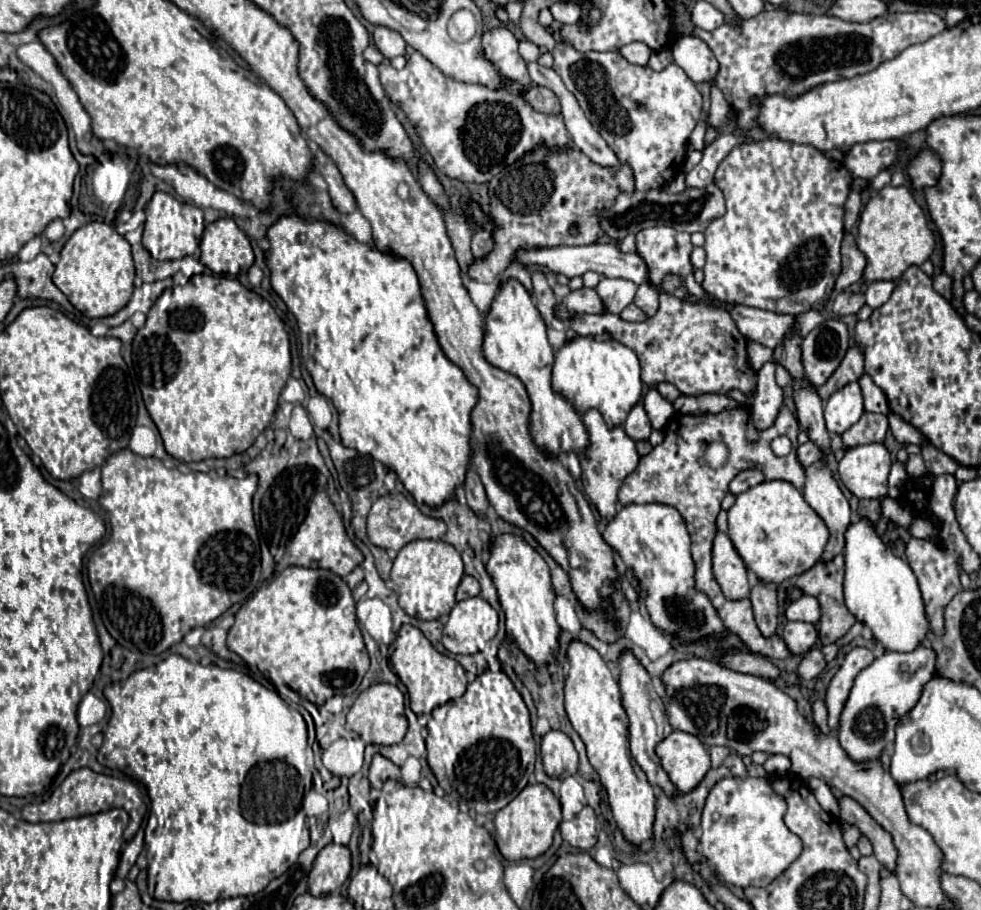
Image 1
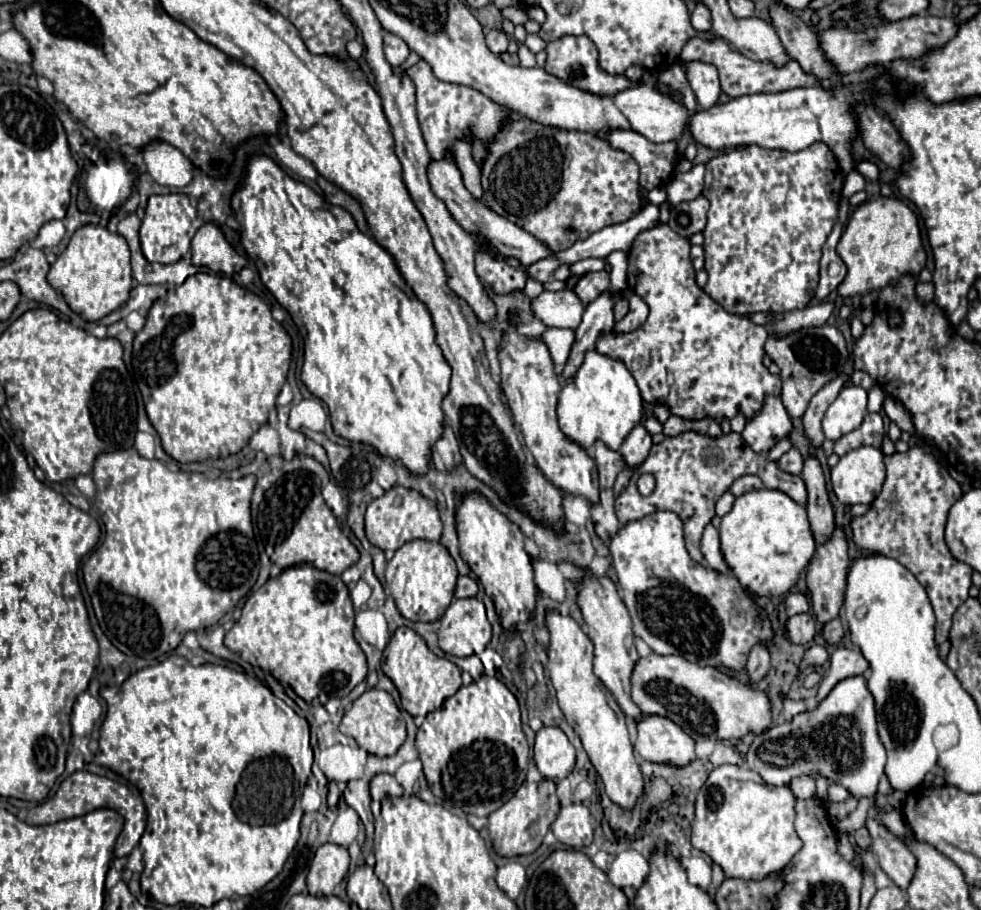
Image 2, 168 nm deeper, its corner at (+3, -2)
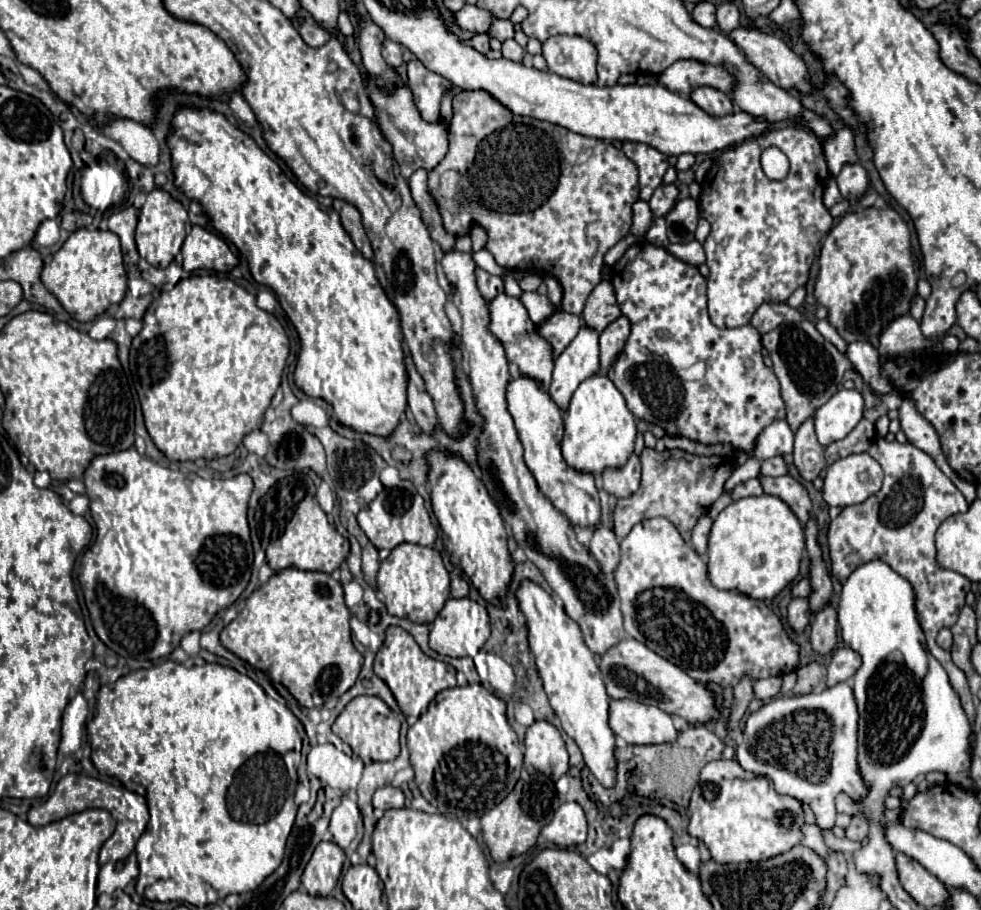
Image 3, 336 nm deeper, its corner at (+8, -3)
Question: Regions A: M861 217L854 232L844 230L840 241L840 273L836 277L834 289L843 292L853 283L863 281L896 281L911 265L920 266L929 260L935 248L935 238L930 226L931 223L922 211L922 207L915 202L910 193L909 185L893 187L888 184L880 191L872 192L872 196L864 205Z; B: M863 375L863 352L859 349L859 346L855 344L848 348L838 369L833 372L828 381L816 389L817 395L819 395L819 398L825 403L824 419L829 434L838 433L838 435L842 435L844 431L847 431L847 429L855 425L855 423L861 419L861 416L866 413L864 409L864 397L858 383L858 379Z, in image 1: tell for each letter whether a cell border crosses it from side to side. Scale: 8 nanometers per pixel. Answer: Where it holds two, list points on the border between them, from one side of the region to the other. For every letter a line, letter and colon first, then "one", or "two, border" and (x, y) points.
A: two, border (855, 231), (856, 248), (866, 260), (862, 271), (862, 280)
B: two, border (857, 382), (848, 382), (839, 388), (825, 403)

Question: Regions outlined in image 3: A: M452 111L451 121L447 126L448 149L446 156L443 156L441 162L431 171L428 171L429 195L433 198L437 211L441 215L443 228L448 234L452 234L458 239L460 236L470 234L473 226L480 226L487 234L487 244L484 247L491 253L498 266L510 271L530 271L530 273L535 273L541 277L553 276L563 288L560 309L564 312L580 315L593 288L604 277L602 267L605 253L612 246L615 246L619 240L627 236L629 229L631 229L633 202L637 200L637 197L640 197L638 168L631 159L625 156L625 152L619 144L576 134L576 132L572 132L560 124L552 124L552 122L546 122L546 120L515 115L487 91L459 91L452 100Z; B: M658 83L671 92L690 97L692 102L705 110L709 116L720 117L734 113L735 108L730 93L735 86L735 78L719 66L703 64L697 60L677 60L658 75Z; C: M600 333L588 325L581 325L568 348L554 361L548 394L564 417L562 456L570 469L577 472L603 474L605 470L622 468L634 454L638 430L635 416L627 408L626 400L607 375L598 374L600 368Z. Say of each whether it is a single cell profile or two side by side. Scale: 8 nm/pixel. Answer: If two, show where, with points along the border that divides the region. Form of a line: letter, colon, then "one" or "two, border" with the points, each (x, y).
A: one
B: two, border (729, 95), (719, 89), (701, 86), (697, 87), (690, 96)
C: two, border (597, 373), (588, 376), (574, 390), (563, 414)

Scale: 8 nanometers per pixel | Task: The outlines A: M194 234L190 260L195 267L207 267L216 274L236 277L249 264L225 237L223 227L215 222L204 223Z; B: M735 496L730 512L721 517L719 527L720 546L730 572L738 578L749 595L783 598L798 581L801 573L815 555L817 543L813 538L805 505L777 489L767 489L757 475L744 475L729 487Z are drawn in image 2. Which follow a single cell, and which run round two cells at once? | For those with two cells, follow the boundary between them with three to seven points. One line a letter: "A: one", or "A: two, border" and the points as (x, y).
A: one
B: two, border (764, 488), (747, 490), (735, 497)

